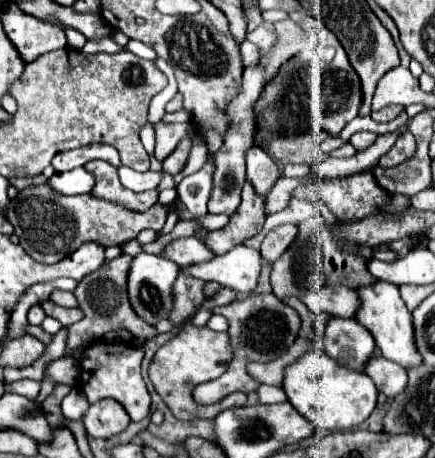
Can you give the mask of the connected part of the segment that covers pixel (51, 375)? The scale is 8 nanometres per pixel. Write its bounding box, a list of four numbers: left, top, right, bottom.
[35,357,79,405]

